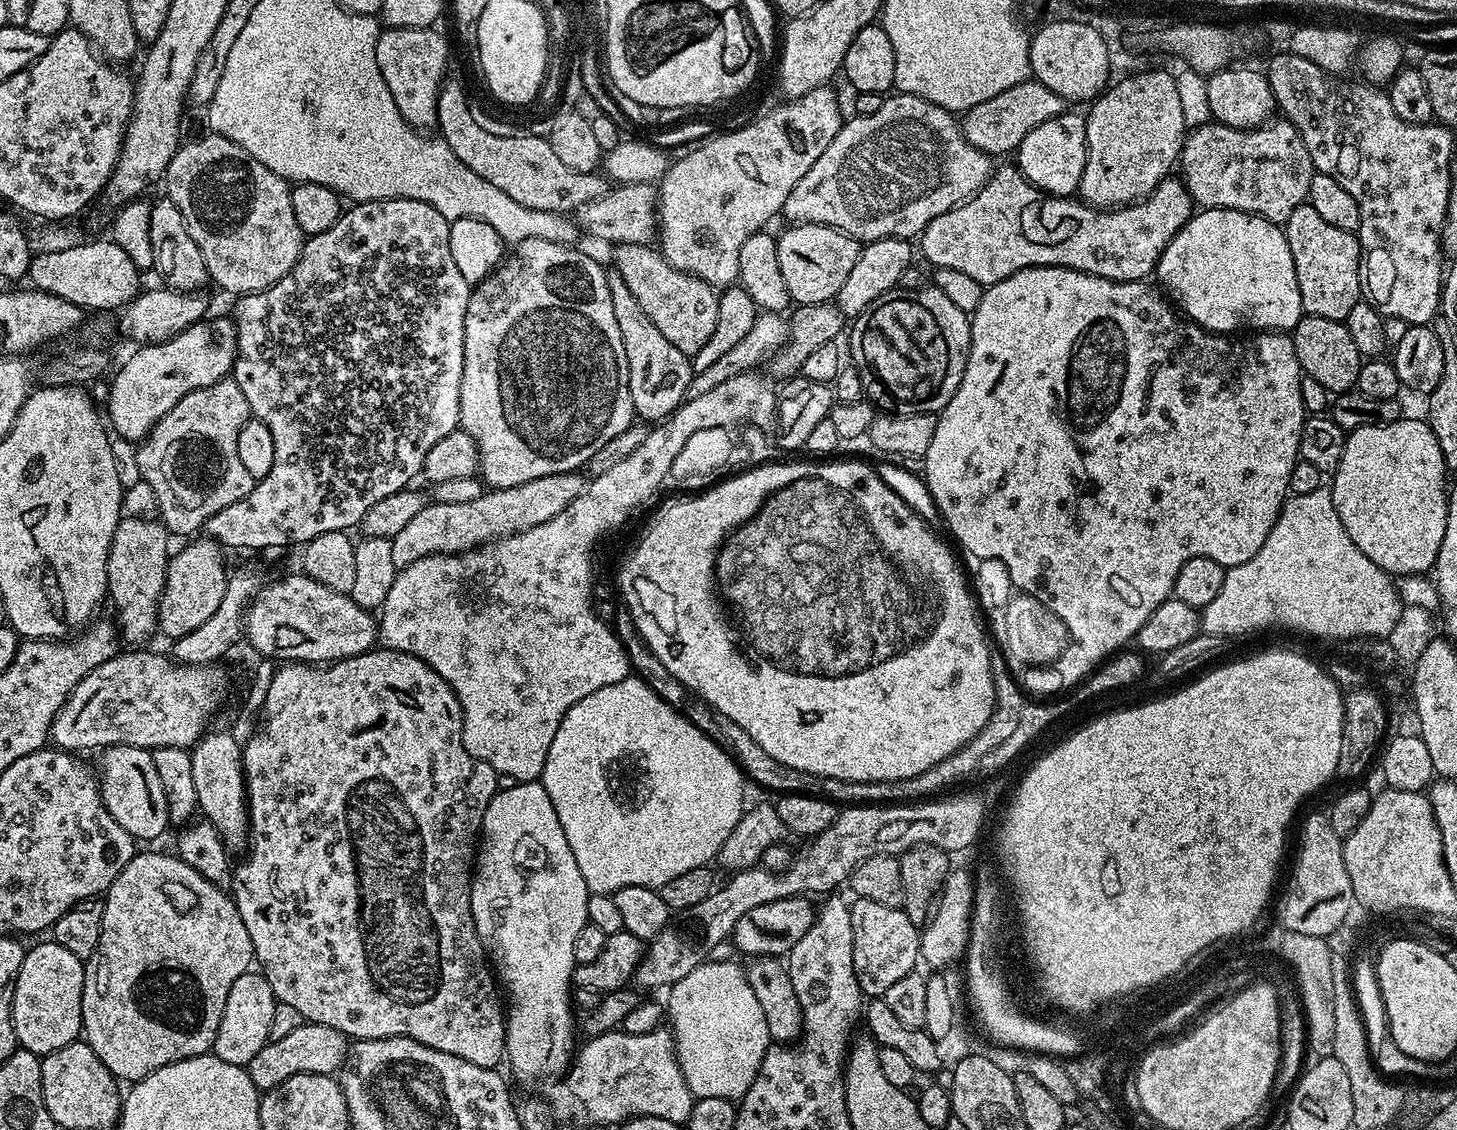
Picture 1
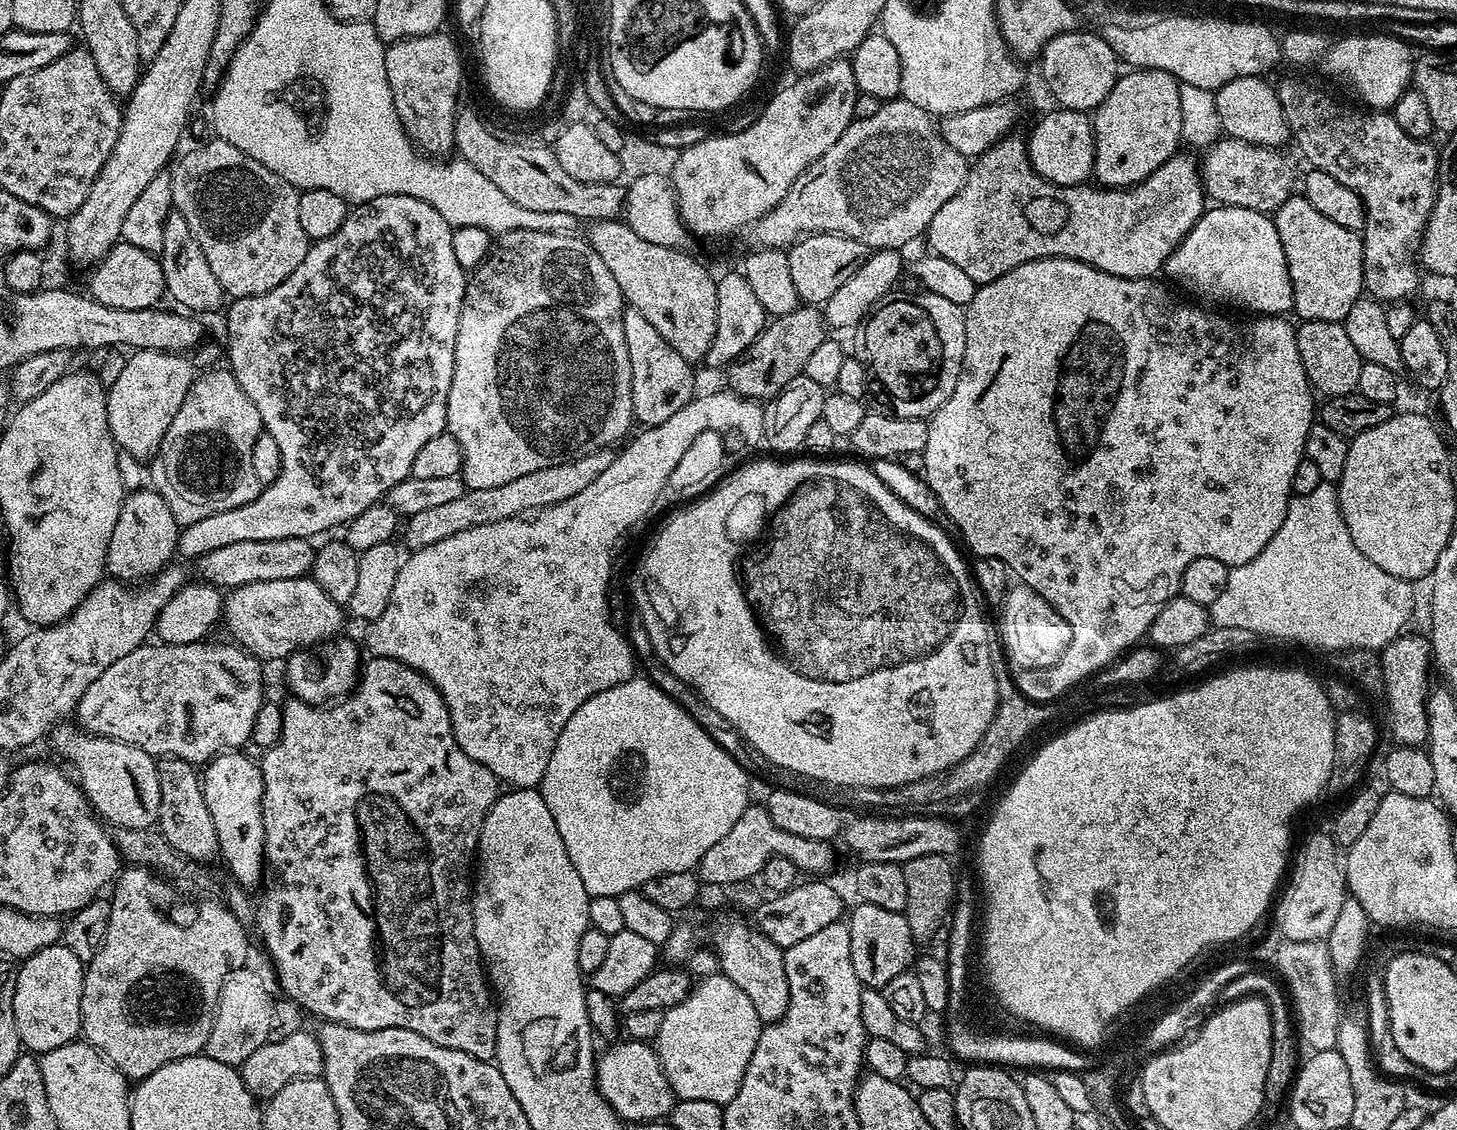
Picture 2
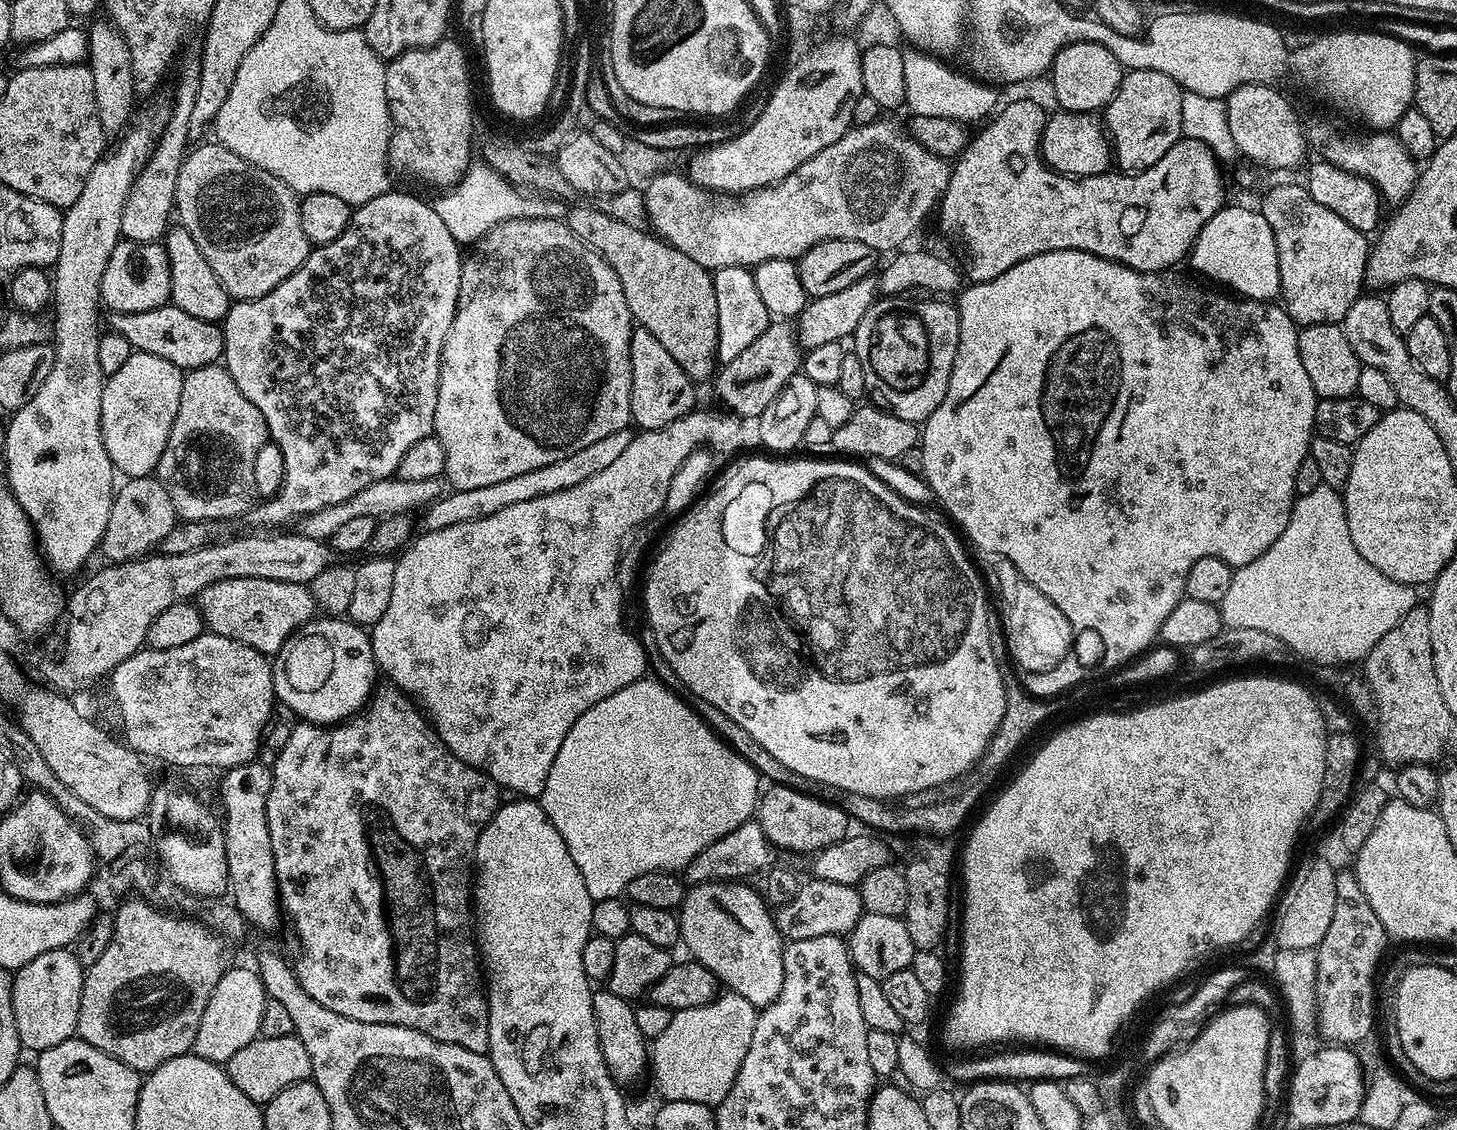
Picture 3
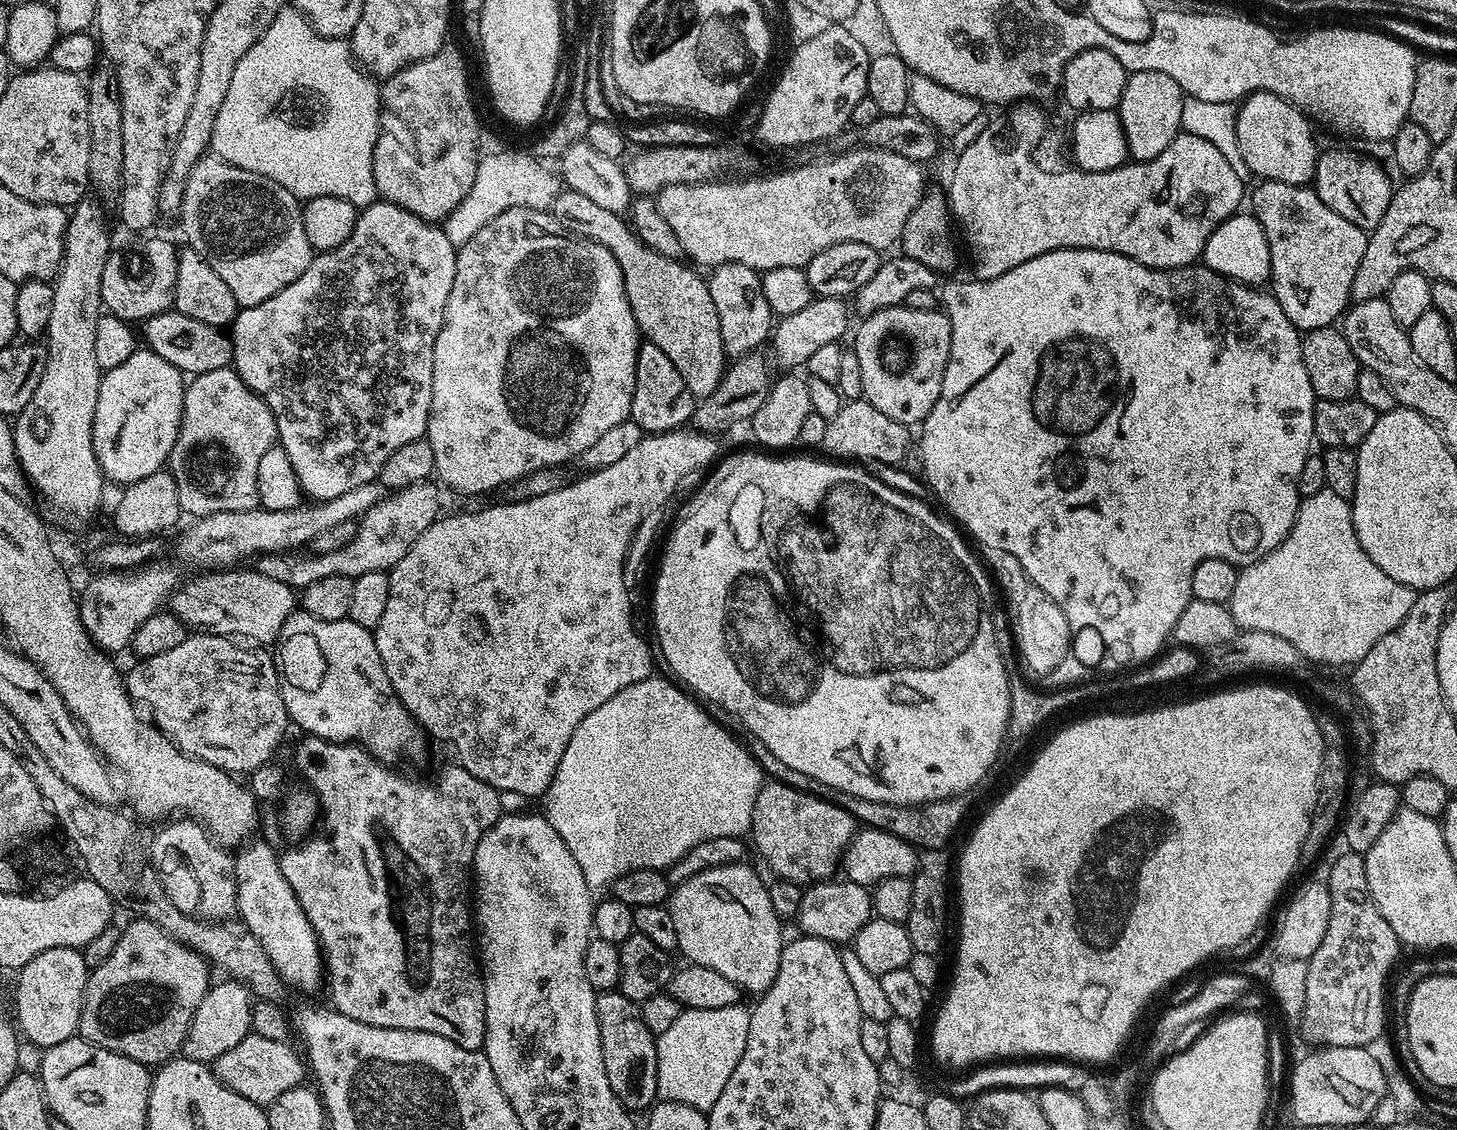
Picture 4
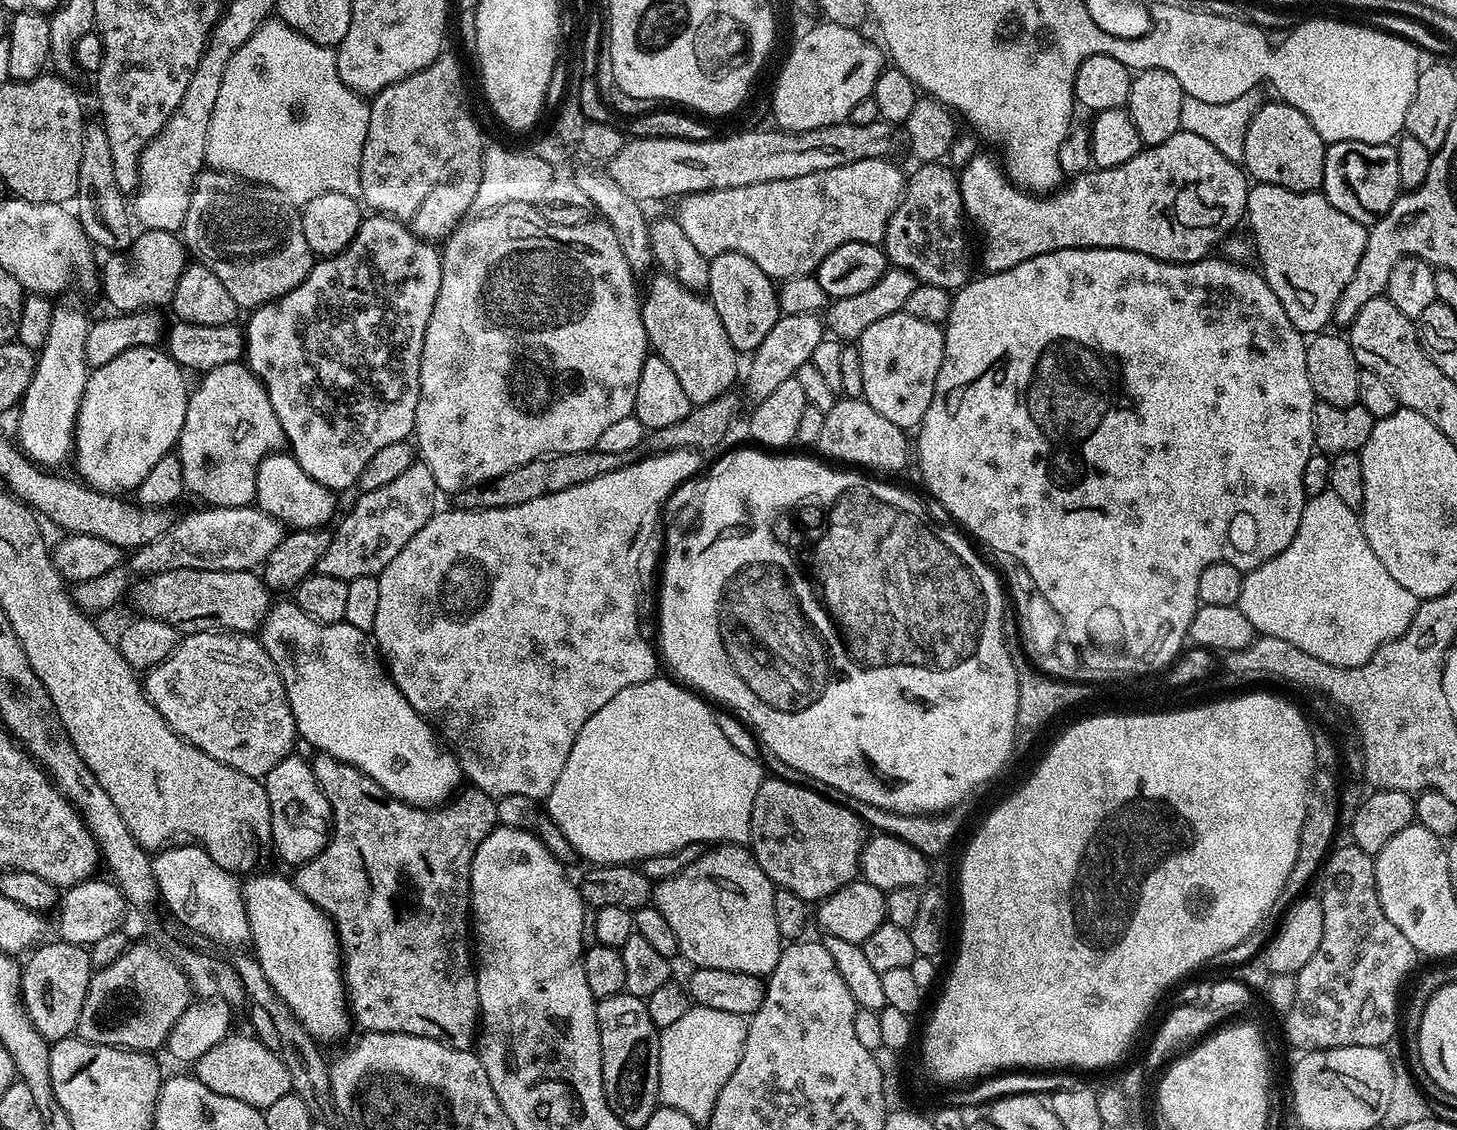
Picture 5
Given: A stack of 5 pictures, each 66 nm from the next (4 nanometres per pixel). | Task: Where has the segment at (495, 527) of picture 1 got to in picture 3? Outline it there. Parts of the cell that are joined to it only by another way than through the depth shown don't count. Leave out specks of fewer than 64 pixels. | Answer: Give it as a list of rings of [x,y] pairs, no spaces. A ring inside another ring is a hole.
[[[631,427],[614,430],[614,434],[598,438],[598,442],[592,443],[591,446],[582,446],[582,450],[568,455],[567,458],[558,458],[558,462],[550,462],[550,466],[538,466],[538,470],[517,474],[514,478],[505,478],[503,482],[494,482],[494,486],[478,486],[478,490],[449,491],[423,509],[423,527],[427,531],[442,530],[442,526],[454,526],[458,522],[486,518],[498,510],[506,510],[506,506],[514,506],[514,502],[530,502],[530,498],[554,494],[558,490],[570,490],[570,486],[578,486],[578,482],[586,482],[586,478],[594,478],[594,474],[599,474],[606,470],[606,466],[612,465],[626,450],[626,446],[630,446],[633,435]]]

